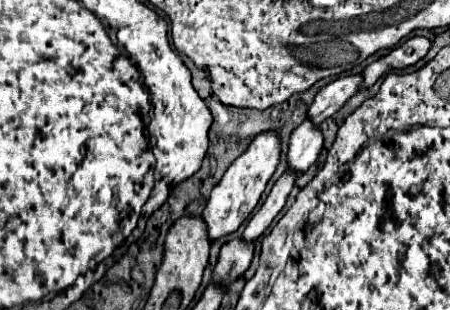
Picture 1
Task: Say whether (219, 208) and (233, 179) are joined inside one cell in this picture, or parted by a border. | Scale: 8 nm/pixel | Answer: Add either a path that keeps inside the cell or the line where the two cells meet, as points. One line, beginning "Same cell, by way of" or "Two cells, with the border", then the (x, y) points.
Same cell, by way of (225, 191)

